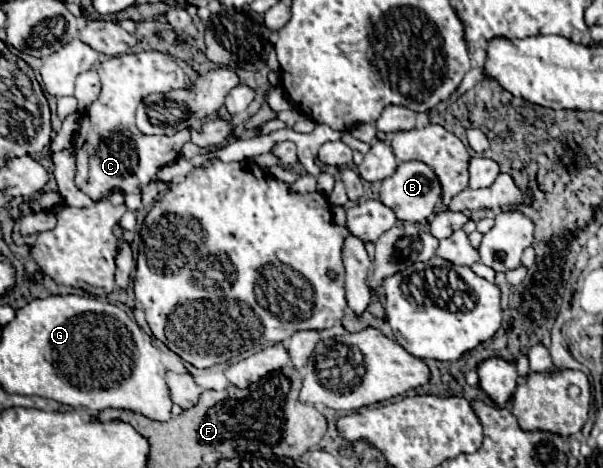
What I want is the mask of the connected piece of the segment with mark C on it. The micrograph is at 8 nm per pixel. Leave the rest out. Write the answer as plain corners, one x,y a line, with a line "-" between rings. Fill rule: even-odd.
140,51
110,57
98,63
102,79
102,91
98,99
88,107
80,119
80,135
74,145
76,155
76,187
92,199
100,199
112,193
112,187
120,187
124,193
142,191
164,165
170,165
186,141
190,141
192,127
186,127
174,135
144,135
134,125
134,113
140,101
150,93
168,93
174,89
188,89
188,77
178,61
168,53

